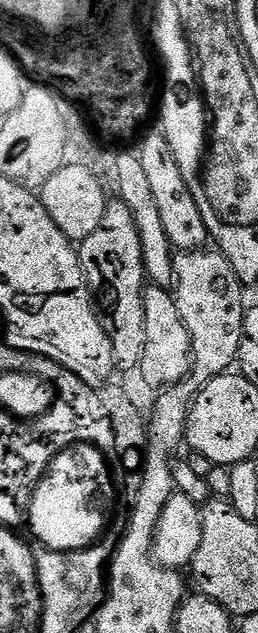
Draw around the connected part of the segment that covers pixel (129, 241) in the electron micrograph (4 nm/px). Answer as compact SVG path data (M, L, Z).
M119 198L113 199L102 218L102 223L98 225L98 230L94 230L94 234L90 234L90 238L79 241L78 251L80 265L88 279L88 286L92 290L100 321L114 346L117 369L139 369L142 354L146 350L146 310L144 309L146 277L144 275L144 251L140 241L140 231L134 222L134 214L130 210L130 206L126 206L124 201Z

